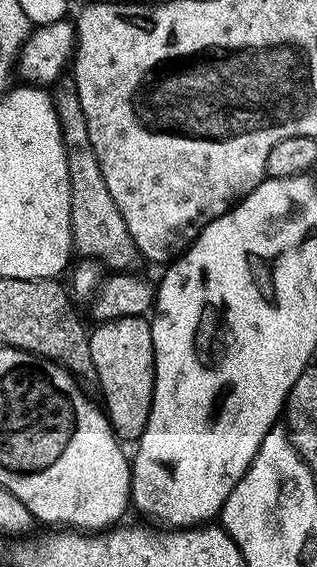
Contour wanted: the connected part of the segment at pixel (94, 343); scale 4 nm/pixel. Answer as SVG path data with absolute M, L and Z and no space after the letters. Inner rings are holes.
M135 316L134 318L118 318L117 320L106 320L95 325L91 329L88 341L90 342L90 358L94 362L94 370L96 371L95 383L100 384L100 392L104 395L102 399L103 407L106 409L106 415L113 425L121 426L120 424L136 424L143 426L148 421L148 415L152 409L152 395L154 394L154 382L156 381L156 359L154 358L154 338L152 337L151 323L144 316Z

